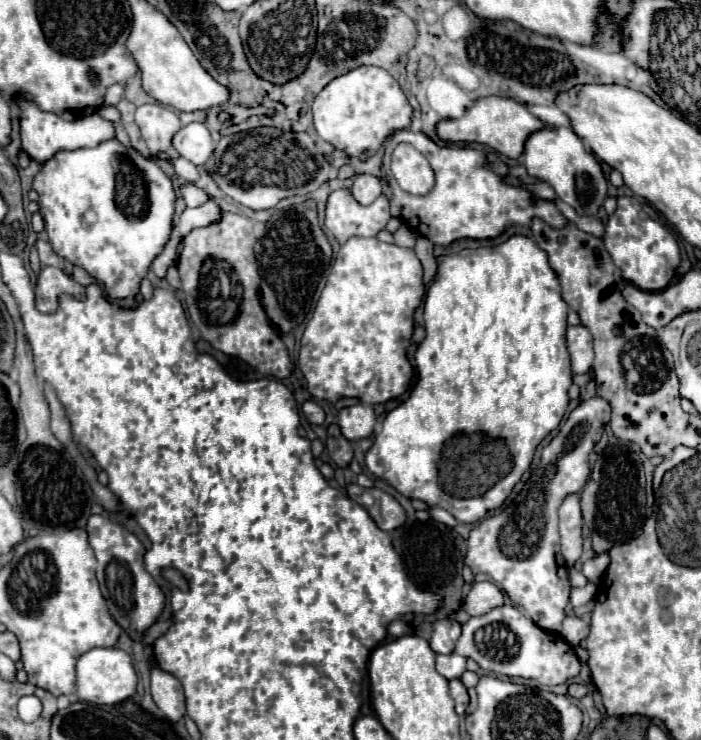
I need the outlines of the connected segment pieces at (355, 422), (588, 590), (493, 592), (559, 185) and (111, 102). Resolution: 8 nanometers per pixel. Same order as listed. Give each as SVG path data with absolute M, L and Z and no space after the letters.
M355 404L339 412L339 426L347 440L369 438L375 430L375 422L377 422L375 410L367 404Z
M589 582L583 588L573 588L571 590L571 604L573 606L585 606L595 598L595 592L597 592L597 586L593 582Z
M475 582L463 602L463 608L469 616L483 616L485 612L491 612L493 608L499 608L501 604L505 604L505 596L495 584Z
M543 126L541 130L529 134L525 140L523 164L529 176L539 178L555 188L557 196L571 204L581 216L595 216L607 196L607 182L603 178L601 166L595 156L591 156L581 138L569 126Z
M113 84L107 88L107 94L105 94L105 106L117 106L119 100L123 96L123 86L121 84Z

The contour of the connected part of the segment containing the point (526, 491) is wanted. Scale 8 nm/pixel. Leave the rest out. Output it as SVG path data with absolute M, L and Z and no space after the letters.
M593 396L589 400L583 400L567 418L565 428L559 430L559 434L543 448L541 452L541 464L537 468L537 472L529 478L529 482L525 484L525 488L517 494L517 498L513 500L513 508L509 512L501 512L495 516L485 518L477 528L471 530L469 540L467 540L467 556L465 556L465 564L475 572L475 574L487 574L491 576L501 588L503 592L507 592L507 596L521 604L527 612L527 616L543 630L547 632L559 632L561 630L561 622L565 618L565 606L569 602L569 578L567 578L567 568L561 560L559 554L559 528L557 528L557 510L561 506L561 502L573 494L579 492L587 478L589 478L589 452L593 450L593 446L597 444L597 440L603 434L605 424L609 422L611 416L611 408L607 400L601 400L601 396Z

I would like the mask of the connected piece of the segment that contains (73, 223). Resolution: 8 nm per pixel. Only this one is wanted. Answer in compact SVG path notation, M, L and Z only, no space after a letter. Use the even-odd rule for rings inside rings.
M103 142L99 148L79 148L75 150L75 156L51 158L41 166L33 180L33 188L39 194L41 216L45 220L45 232L53 250L75 266L83 266L105 288L111 300L137 294L139 282L147 276L153 258L163 250L171 232L175 190L167 174L161 172L153 160L143 158L137 150L121 144L119 156L111 142ZM125 154L127 172L121 172Z

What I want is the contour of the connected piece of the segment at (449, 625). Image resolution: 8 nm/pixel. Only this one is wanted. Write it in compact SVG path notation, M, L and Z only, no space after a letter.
M453 618L437 620L433 638L429 640L429 644L437 654L451 654L455 650L459 636L461 636L461 624L457 620L453 620Z

